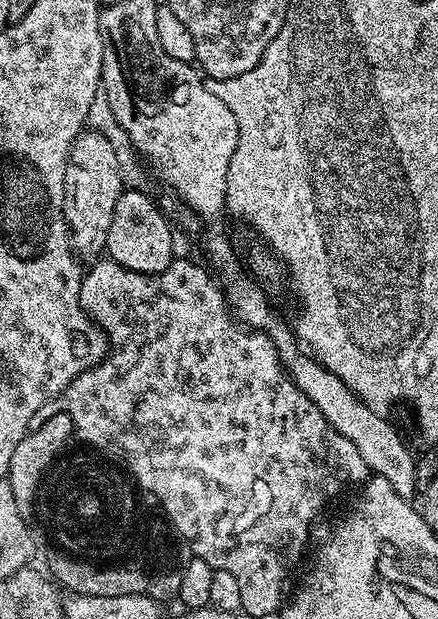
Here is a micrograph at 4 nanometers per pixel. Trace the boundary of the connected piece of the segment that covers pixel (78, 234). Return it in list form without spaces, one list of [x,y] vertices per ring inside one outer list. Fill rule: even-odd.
[[[89,129],[81,131],[70,147],[70,156],[66,158],[62,206],[75,255],[98,257],[105,252],[108,233],[112,229],[112,213],[116,213],[116,201],[123,190],[120,161],[116,161],[116,153],[108,137]]]

